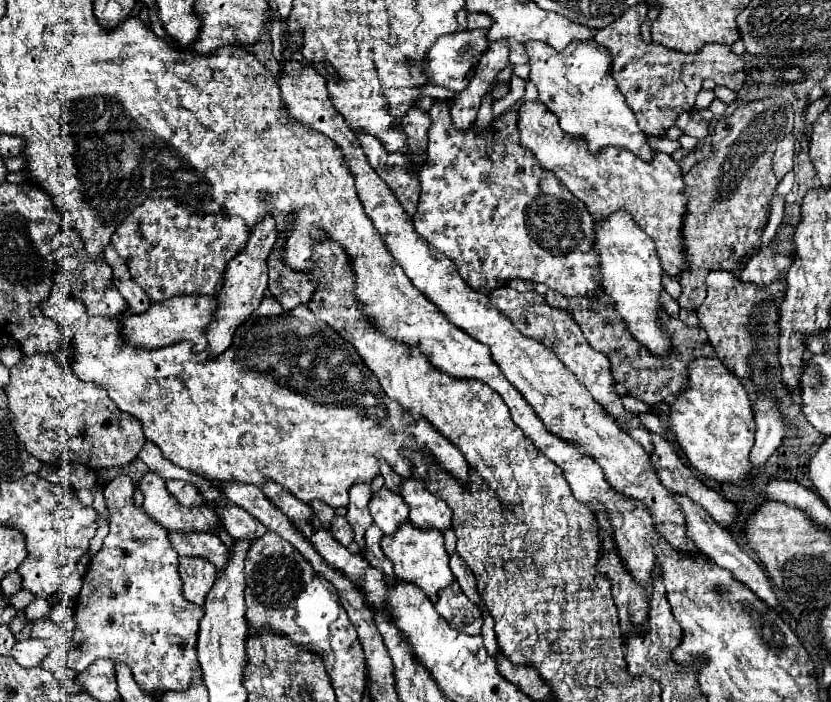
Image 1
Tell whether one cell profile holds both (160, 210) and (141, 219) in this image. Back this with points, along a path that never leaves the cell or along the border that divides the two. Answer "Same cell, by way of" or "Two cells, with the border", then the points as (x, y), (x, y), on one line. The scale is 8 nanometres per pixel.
Same cell, by way of (150, 216)

